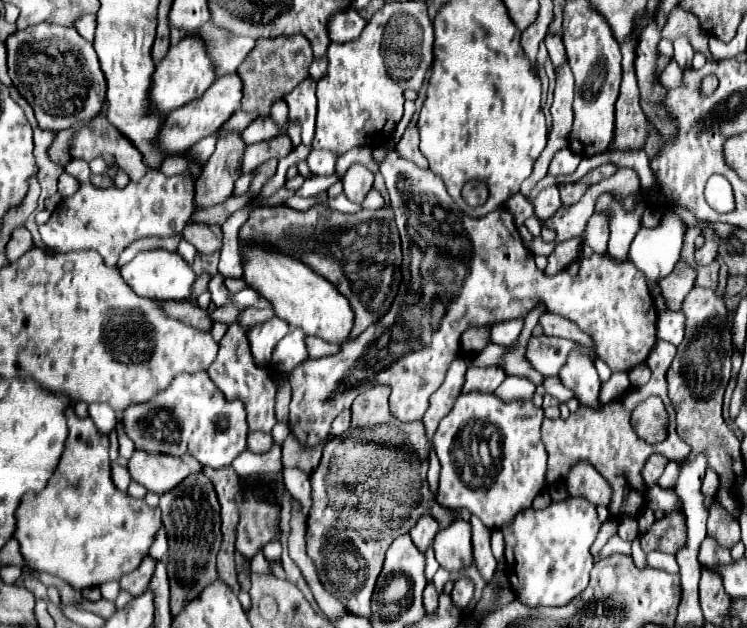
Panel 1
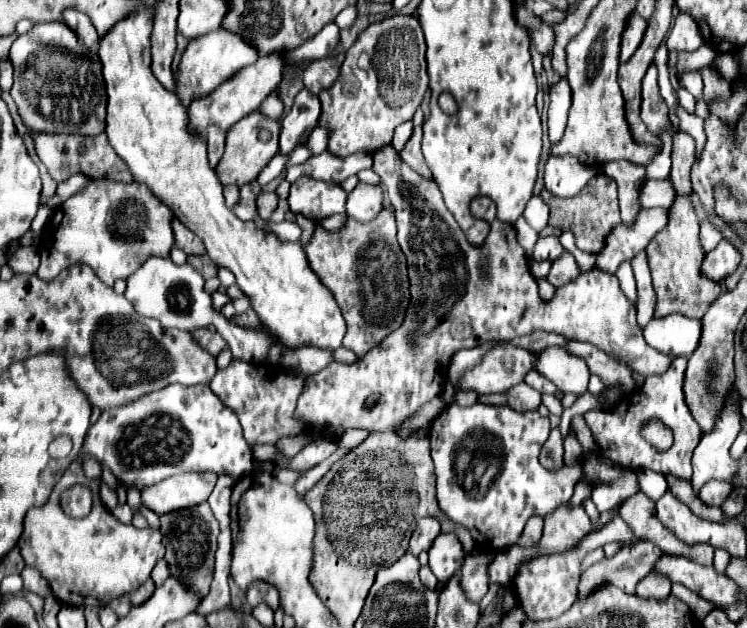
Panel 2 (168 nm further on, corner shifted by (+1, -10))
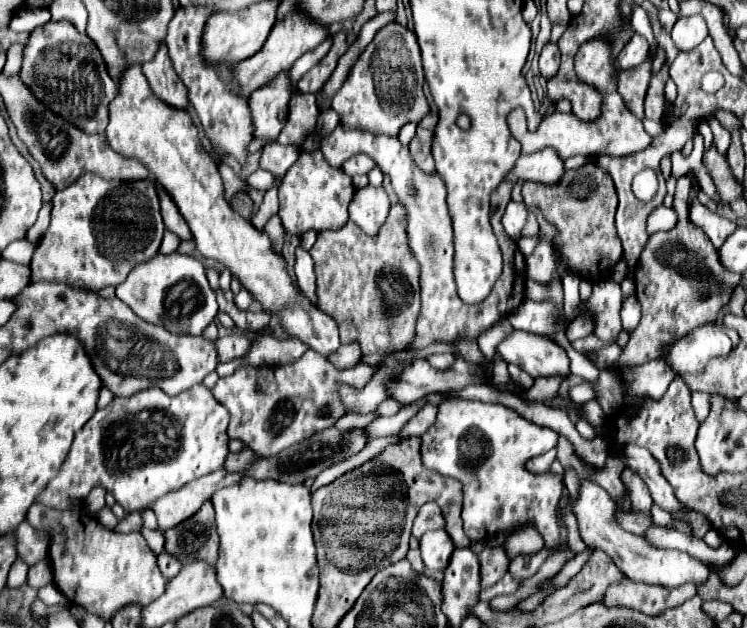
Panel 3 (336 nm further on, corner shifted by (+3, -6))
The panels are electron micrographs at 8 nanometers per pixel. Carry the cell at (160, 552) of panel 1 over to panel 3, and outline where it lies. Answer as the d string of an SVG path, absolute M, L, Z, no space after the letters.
M163 551L163 553L159 555L159 559L157 559L157 565L159 565L161 573L163 573L167 579L175 577L175 575L181 571L181 567L183 567L183 565L179 563L179 559L177 559L175 555L167 553L167 551Z

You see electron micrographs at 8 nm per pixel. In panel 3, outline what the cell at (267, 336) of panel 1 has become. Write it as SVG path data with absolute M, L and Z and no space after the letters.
M177 251L171 255L157 253L153 259L137 265L115 293L143 321L179 335L201 335L217 315L215 293L209 287L203 263Z

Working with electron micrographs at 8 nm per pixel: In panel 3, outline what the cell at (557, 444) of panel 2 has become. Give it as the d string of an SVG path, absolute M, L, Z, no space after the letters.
M553 449L553 451L549 451L547 455L535 457L531 463L527 463L527 469L529 469L531 473L545 473L545 471L551 467L551 463L549 463L549 461L553 461L553 457L555 457L555 449Z

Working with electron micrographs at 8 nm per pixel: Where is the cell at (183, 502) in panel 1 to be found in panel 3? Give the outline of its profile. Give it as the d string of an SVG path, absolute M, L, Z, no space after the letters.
M207 501L203 507L171 531L165 531L165 551L175 555L183 565L193 561L207 561L215 565L219 549L219 535L215 531L213 503Z

